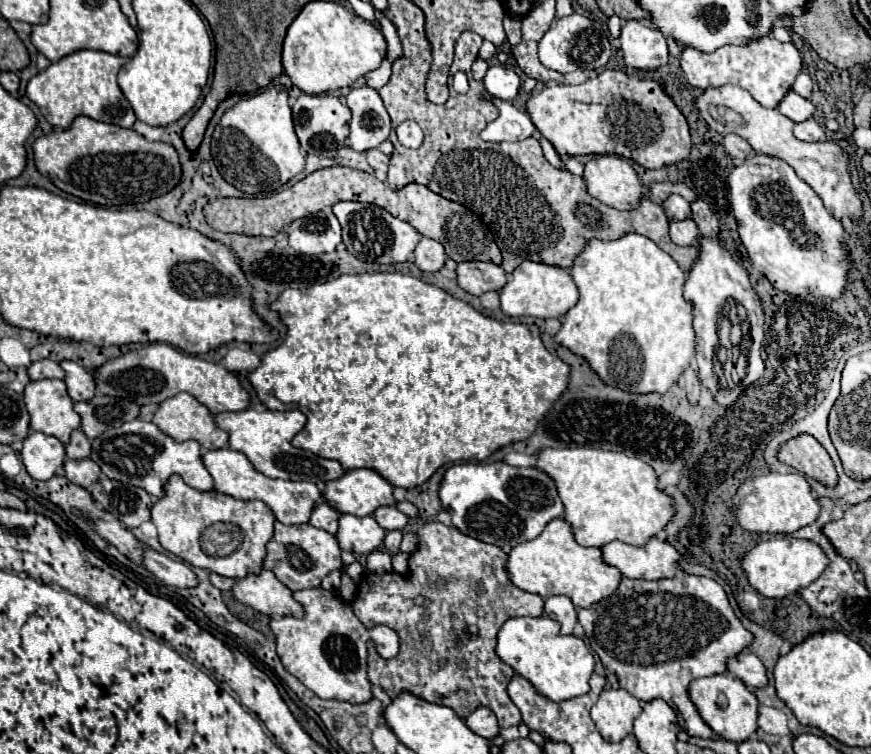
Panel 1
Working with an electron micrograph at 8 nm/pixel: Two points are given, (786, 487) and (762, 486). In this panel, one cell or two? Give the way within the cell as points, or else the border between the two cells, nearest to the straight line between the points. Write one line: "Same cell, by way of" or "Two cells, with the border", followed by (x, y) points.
Same cell, by way of (775, 490)

